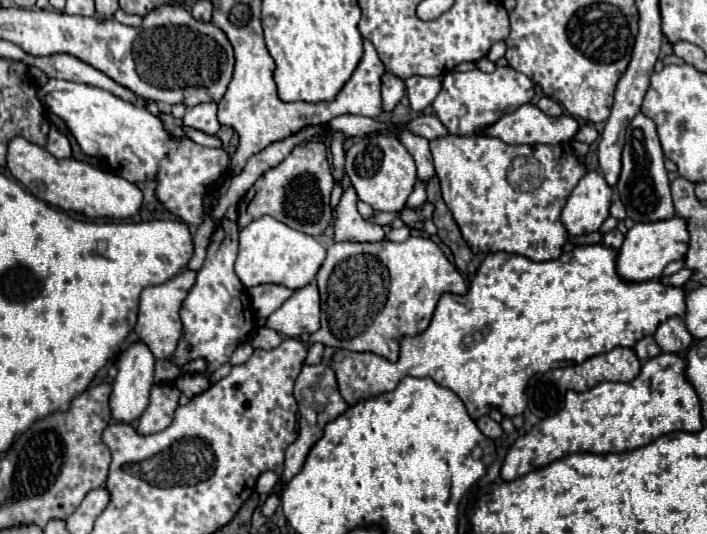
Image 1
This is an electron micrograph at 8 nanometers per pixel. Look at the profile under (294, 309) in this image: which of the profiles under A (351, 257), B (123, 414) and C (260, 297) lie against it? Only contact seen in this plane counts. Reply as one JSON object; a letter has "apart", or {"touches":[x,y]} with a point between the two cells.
{"A":{"touches":[319,306]},"B":"apart","C":{"touches":[281,305]}}

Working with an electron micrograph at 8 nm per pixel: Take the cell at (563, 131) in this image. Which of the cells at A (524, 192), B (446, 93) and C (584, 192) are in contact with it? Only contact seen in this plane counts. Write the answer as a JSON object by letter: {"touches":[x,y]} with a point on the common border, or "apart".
{"A":{"touches":[521,144]},"B":{"touches":[505,113]},"C":"apart"}

